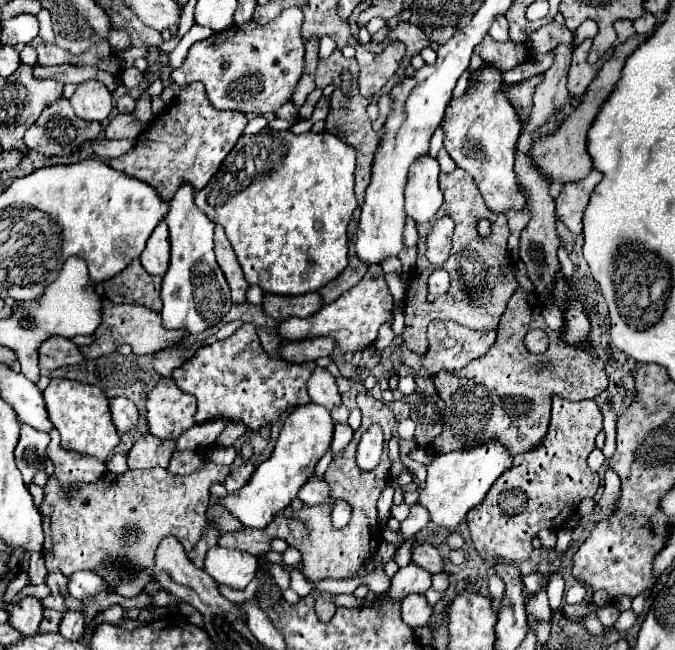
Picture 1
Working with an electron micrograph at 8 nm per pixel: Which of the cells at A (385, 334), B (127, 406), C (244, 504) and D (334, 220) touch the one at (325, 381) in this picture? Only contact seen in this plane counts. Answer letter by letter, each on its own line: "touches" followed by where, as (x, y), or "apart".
A: apart
B: apart
C: touches (320, 405)
D: apart

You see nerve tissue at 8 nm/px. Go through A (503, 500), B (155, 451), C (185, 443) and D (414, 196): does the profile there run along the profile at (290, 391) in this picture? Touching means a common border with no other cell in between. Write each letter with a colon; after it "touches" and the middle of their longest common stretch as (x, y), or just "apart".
A: apart
B: apart
C: touches (215, 419)
D: apart

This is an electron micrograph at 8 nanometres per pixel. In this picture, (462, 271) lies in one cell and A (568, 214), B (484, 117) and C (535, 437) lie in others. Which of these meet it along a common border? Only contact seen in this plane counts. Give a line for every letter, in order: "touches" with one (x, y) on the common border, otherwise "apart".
A: apart
B: touches (479, 191)
C: touches (505, 308)

